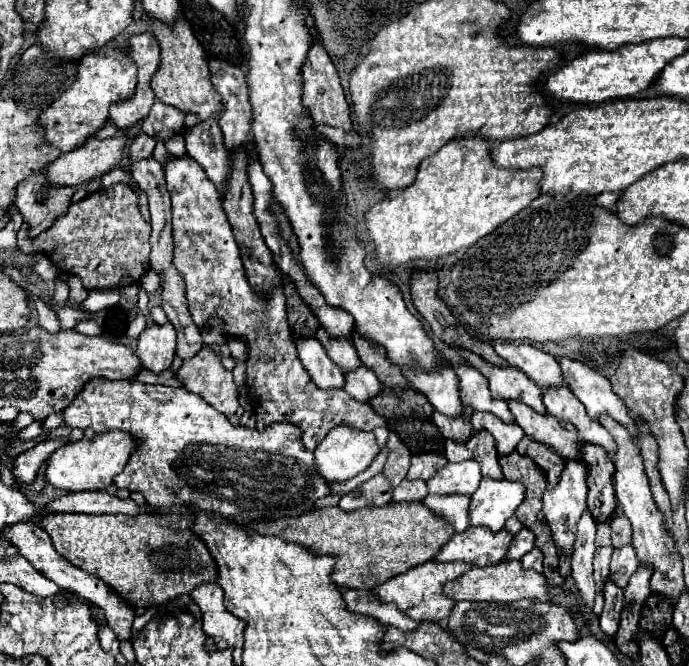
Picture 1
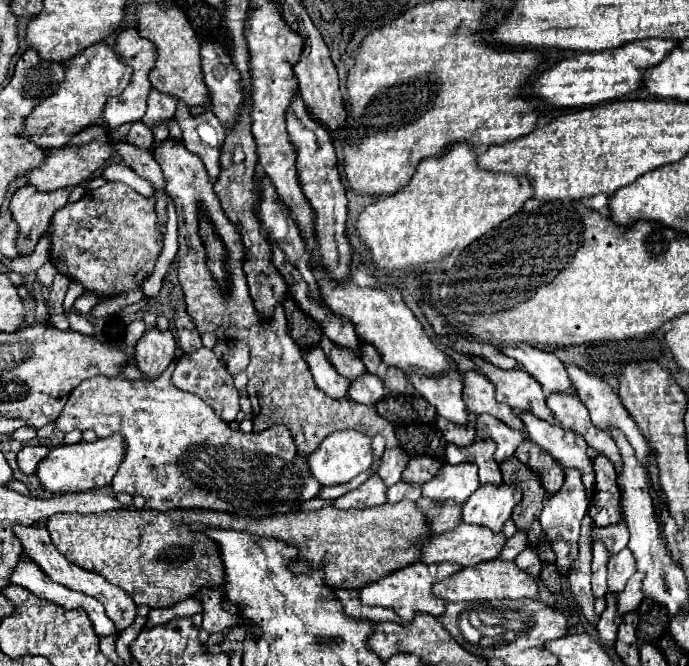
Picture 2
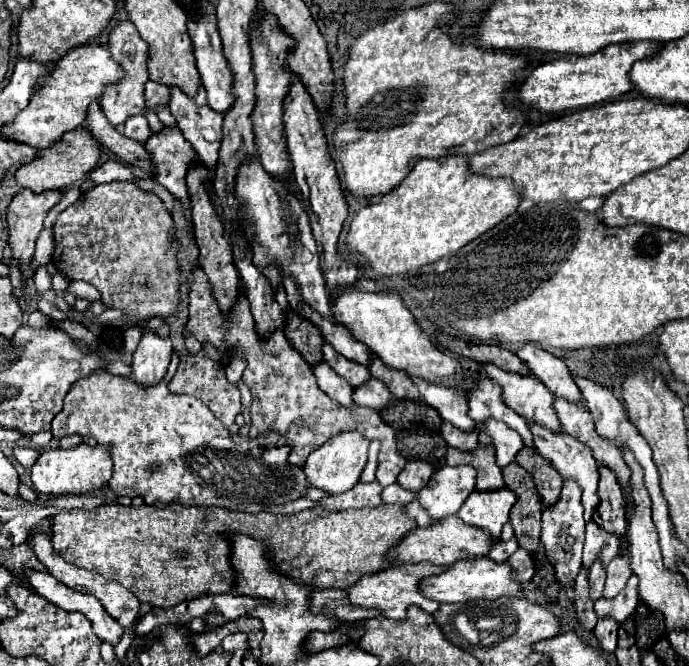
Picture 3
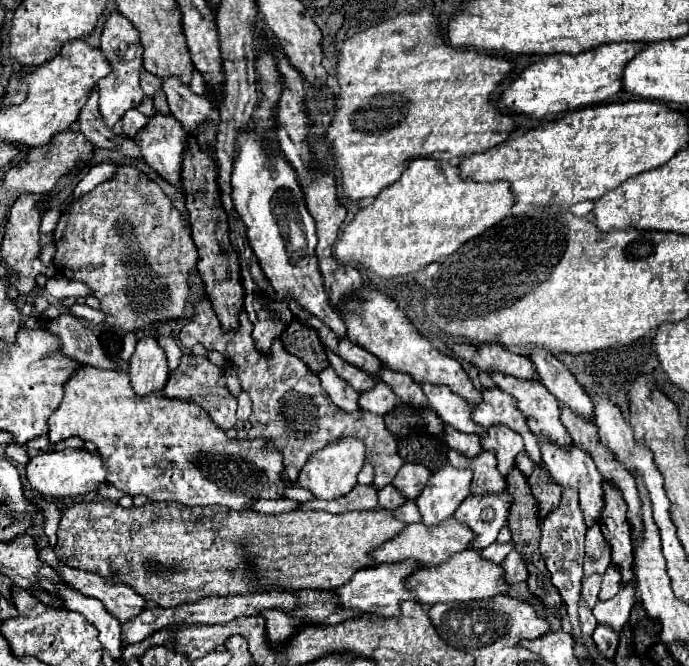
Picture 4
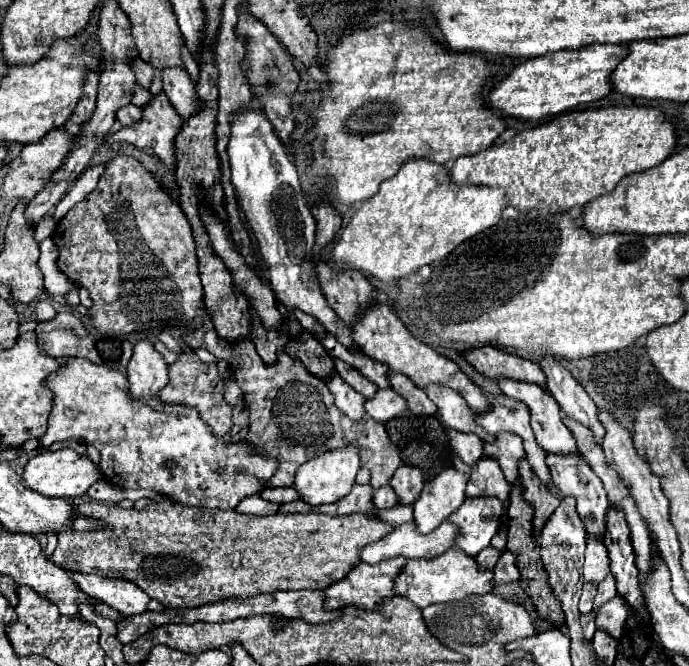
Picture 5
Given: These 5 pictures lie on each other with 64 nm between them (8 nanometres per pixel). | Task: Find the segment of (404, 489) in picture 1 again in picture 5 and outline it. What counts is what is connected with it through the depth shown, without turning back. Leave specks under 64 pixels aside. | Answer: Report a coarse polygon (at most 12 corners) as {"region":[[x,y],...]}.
{"region":[[382,486],[374,492],[376,508],[392,508],[398,496],[392,486]]}

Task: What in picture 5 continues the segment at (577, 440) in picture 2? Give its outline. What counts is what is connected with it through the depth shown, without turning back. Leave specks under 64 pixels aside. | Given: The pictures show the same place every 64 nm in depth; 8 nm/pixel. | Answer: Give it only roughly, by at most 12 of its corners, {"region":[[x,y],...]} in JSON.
{"region":[[548,454],[556,492],[576,498],[586,532],[602,536],[608,502],[580,454]]}

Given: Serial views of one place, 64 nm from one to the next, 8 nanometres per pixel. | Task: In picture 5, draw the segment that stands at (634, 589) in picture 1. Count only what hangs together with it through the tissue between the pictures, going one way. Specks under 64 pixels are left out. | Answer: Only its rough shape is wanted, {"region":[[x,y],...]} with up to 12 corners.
{"region":[[620,594],[596,610],[596,626],[620,638],[628,602]]}

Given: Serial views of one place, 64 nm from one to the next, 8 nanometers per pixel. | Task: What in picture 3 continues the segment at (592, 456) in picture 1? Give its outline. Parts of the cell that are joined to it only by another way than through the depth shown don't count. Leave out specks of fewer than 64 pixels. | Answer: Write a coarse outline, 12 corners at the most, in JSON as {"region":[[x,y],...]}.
{"region":[[598,466],[600,504],[592,520],[626,544],[622,488],[608,466]]}

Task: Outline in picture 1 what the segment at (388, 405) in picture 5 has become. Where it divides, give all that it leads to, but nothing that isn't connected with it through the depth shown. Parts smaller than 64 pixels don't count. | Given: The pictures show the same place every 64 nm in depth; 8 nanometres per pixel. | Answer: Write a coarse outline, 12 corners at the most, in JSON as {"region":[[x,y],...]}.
{"region":[[366,366],[344,374],[344,390],[360,402],[380,392]]}

